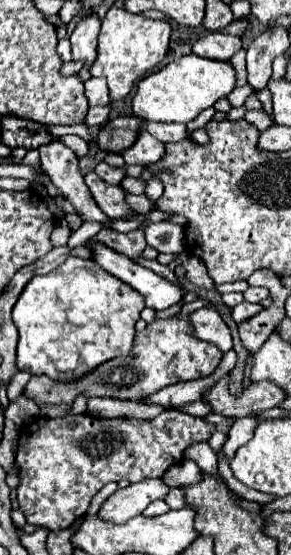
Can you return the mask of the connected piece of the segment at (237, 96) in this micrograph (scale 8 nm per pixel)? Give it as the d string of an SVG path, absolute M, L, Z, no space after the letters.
M245 84L245 86L241 86L241 88L237 88L237 90L233 90L229 94L229 102L231 102L233 108L235 106L243 106L245 100L247 100L247 96L251 96L251 94L253 94L253 88L249 84Z

